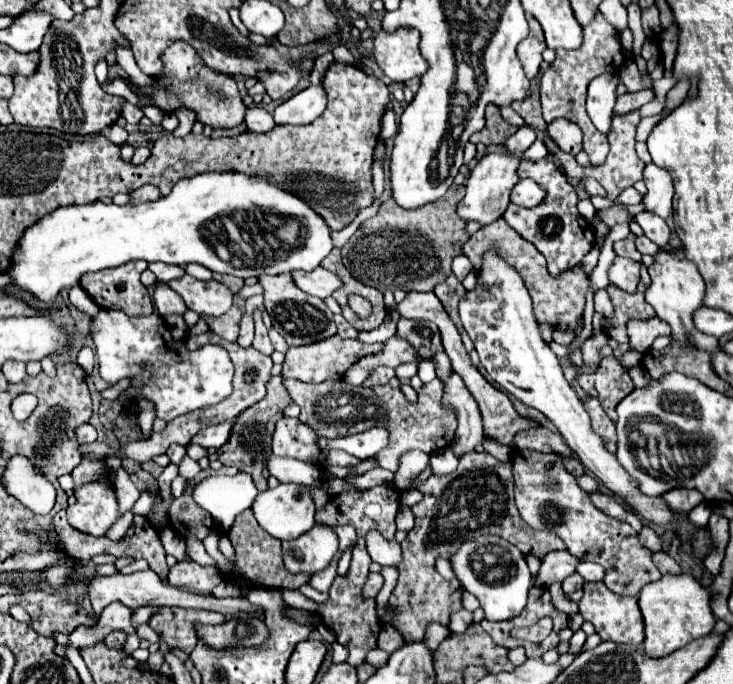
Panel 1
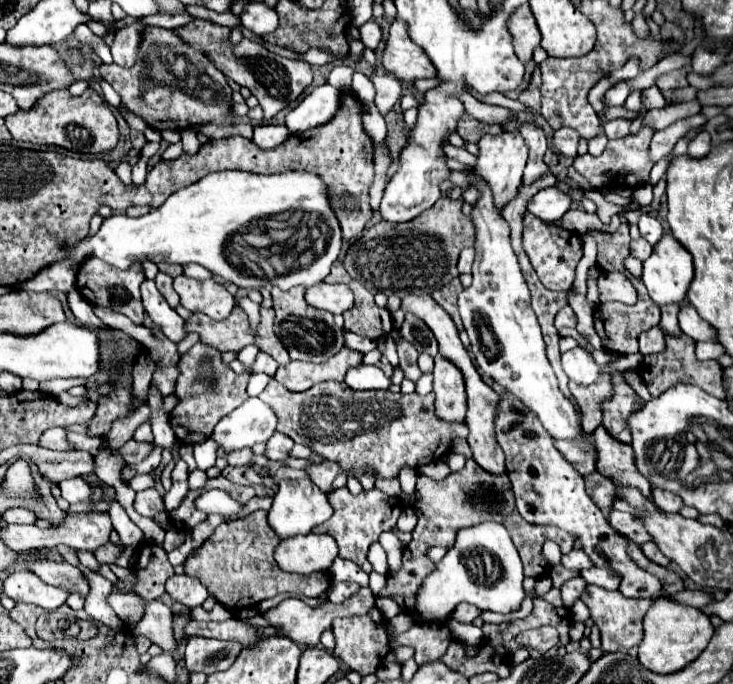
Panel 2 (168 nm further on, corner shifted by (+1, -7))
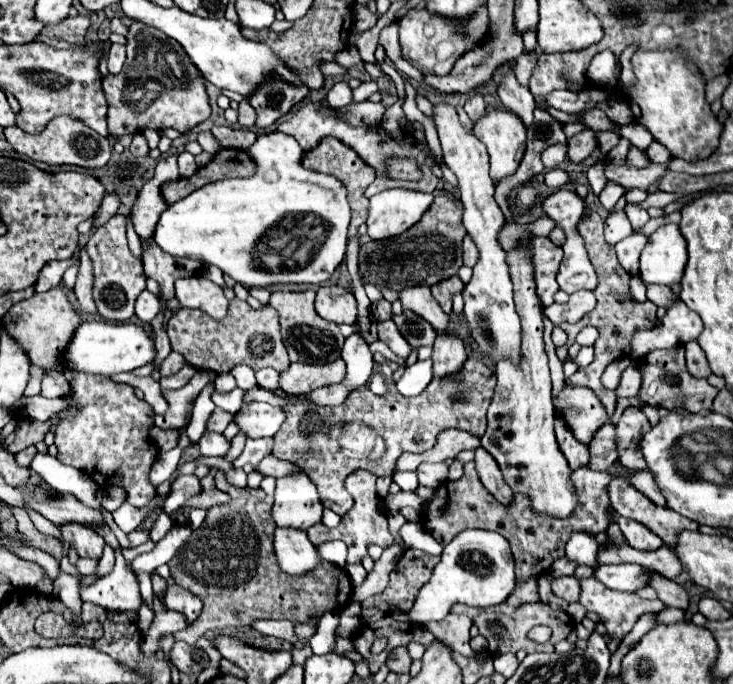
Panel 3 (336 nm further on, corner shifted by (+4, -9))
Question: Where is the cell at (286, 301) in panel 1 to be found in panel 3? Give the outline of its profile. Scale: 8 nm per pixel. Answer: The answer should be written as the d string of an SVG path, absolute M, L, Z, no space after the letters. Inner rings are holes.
M273 292L269 304L279 312L281 318L281 334L287 344L287 352L291 362L305 362L305 364L327 364L341 356L343 348L343 334L337 324L323 320L315 312L315 292Z

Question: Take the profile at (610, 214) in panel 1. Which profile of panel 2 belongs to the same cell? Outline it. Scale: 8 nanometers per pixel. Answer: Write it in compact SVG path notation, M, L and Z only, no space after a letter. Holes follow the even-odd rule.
M568 210L562 220L560 220L568 230L574 230L574 232L580 232L584 234L588 228L596 228L596 230L604 230L606 226L600 222L600 218L596 214L588 214L584 210Z

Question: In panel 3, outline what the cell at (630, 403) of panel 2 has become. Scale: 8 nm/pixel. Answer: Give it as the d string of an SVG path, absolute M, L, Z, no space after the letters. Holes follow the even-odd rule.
M629 408L623 412L617 432L619 432L619 462L631 470L647 470L643 454L639 452L641 438L651 430L647 416L639 408Z

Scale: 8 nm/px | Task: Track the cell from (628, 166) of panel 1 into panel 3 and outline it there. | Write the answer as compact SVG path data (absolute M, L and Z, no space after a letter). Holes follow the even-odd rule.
M631 148L629 150L629 156L627 156L627 164L629 166L647 166L649 164L649 160L647 160L647 154L643 152L643 150L639 150L639 148Z

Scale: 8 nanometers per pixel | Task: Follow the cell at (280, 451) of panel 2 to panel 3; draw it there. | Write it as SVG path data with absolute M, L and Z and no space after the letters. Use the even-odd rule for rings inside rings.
M249 438L245 448L243 448L243 452L241 452L241 456L233 460L233 466L235 468L243 468L243 464L247 464L247 462L251 462L255 466L271 450L273 450L273 438L271 440L267 440L267 438L257 438L257 440Z

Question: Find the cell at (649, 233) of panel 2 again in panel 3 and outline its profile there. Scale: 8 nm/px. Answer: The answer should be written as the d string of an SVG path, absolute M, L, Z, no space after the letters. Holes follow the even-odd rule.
M627 202L627 204L625 204L625 212L627 212L627 218L629 218L629 222L631 222L633 228L641 228L641 226L649 220L647 210L641 208L639 204L631 204L631 202Z

